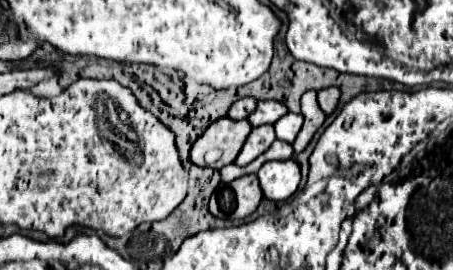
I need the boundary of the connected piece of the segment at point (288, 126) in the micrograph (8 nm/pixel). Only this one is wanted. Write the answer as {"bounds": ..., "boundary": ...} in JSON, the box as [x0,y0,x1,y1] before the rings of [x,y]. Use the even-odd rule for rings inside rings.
{"bounds":[275,112,303,144],"boundary":[[[289,112],[289,114],[285,114],[285,116],[275,124],[277,138],[293,144],[295,138],[297,138],[297,134],[299,134],[299,130],[301,130],[301,126],[303,126],[303,116]]]}

